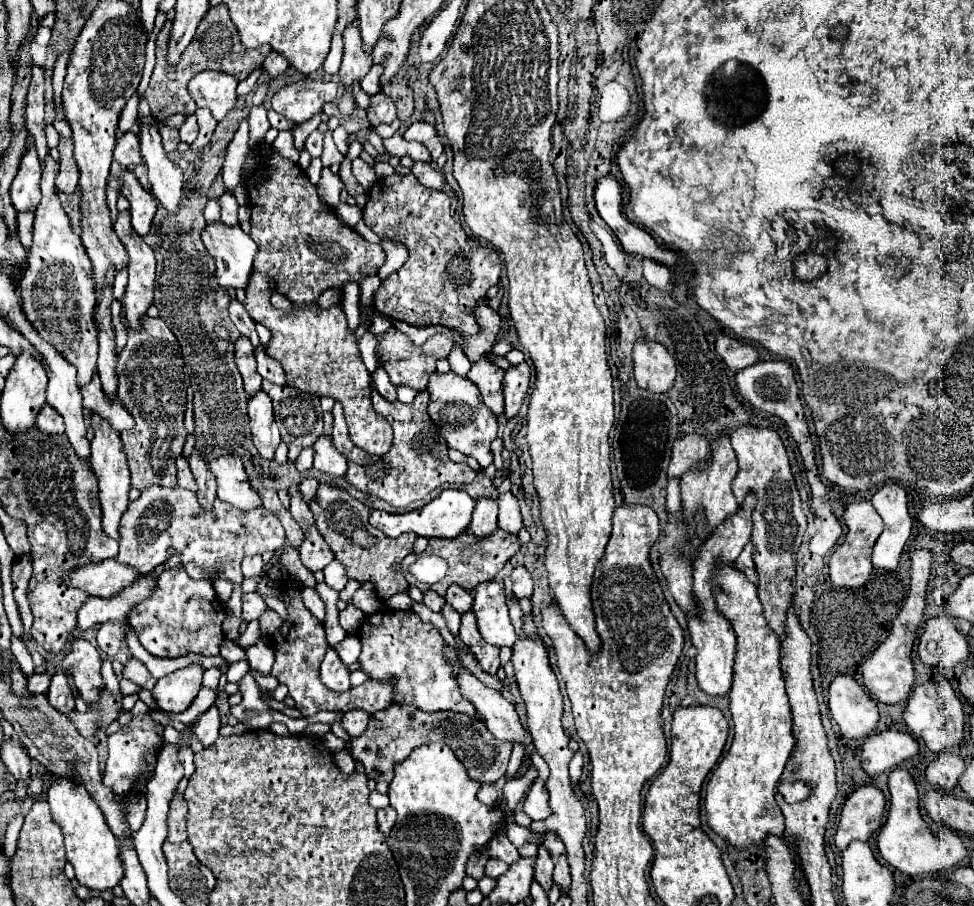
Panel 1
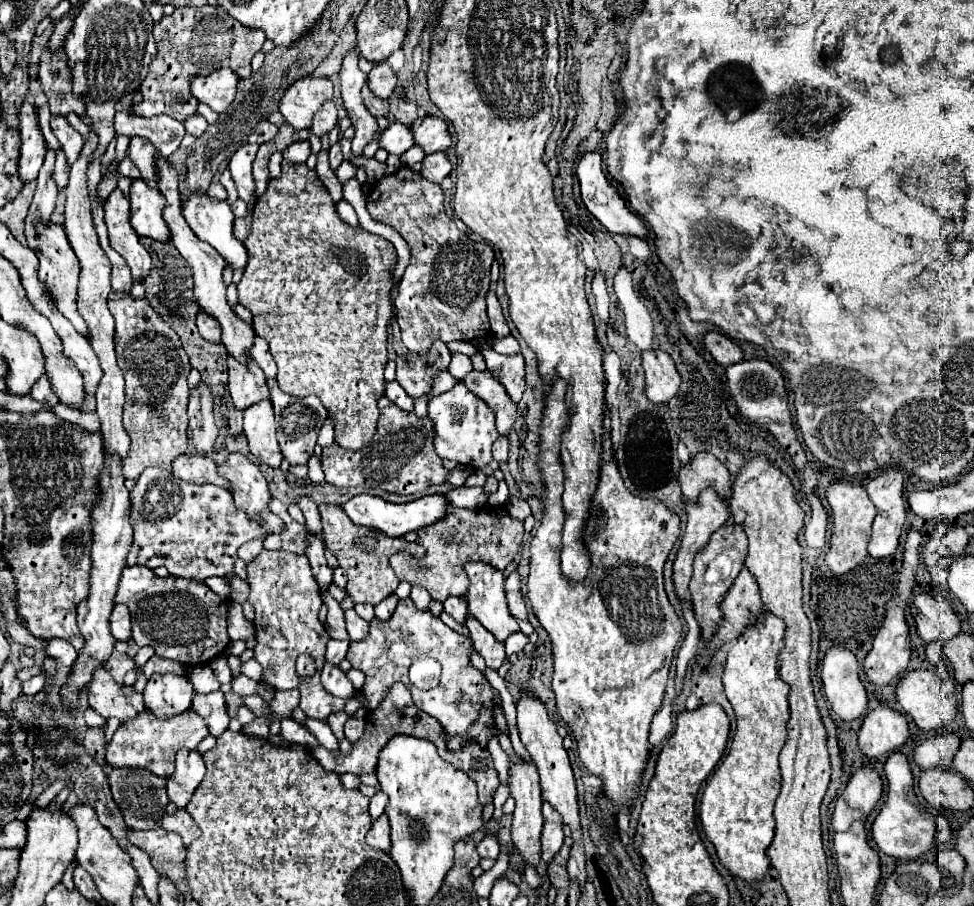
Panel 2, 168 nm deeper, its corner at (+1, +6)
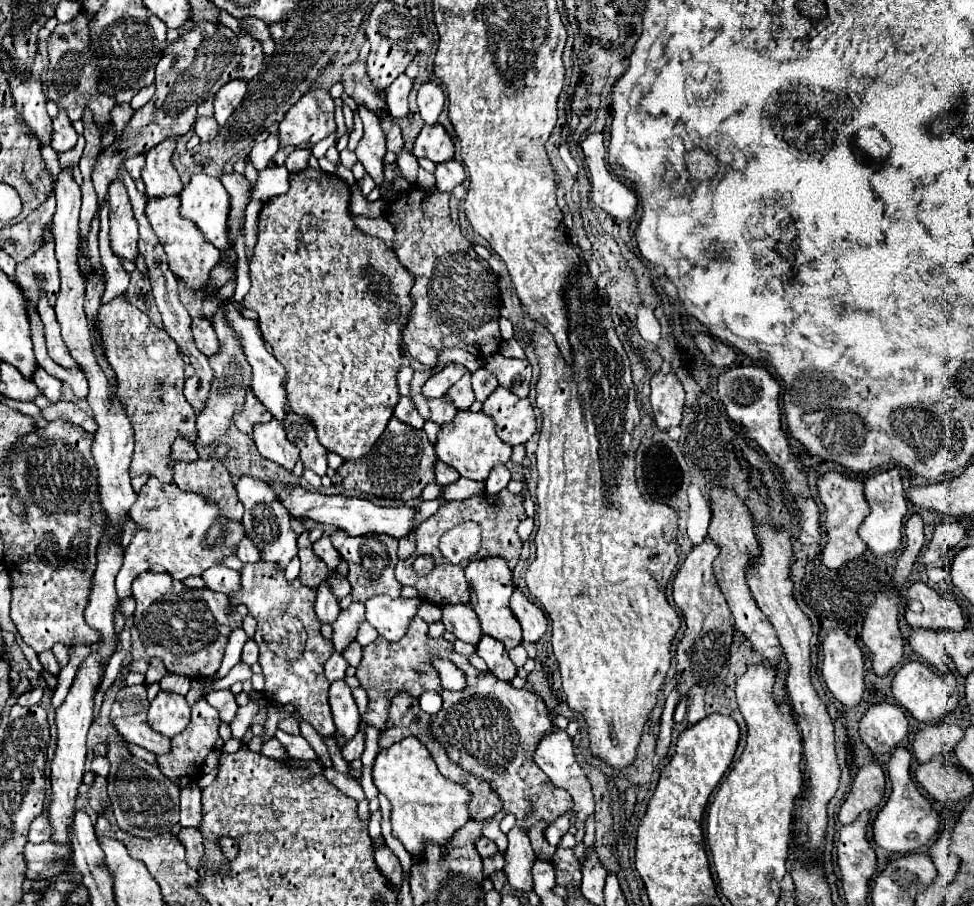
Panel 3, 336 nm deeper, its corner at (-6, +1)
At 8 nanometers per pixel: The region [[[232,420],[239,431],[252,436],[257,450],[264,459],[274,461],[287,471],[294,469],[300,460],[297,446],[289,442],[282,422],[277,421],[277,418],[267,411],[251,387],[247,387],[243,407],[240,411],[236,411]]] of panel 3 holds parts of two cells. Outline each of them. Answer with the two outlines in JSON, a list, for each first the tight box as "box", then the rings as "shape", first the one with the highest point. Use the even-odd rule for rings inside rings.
[{"box":[232,387,274,436],"shape":[[[247,387],[243,407],[240,411],[236,411],[232,418],[235,426],[245,435],[252,436],[256,423],[268,423],[271,419],[274,419],[272,413],[267,411],[267,408],[261,403],[260,399],[257,399],[251,387]]]},{"box":[252,418,300,471],"shape":[[[277,418],[268,423],[256,423],[252,431],[252,440],[264,459],[274,461],[287,471],[292,471],[300,460],[297,446],[289,442],[282,422],[277,421]]]}]

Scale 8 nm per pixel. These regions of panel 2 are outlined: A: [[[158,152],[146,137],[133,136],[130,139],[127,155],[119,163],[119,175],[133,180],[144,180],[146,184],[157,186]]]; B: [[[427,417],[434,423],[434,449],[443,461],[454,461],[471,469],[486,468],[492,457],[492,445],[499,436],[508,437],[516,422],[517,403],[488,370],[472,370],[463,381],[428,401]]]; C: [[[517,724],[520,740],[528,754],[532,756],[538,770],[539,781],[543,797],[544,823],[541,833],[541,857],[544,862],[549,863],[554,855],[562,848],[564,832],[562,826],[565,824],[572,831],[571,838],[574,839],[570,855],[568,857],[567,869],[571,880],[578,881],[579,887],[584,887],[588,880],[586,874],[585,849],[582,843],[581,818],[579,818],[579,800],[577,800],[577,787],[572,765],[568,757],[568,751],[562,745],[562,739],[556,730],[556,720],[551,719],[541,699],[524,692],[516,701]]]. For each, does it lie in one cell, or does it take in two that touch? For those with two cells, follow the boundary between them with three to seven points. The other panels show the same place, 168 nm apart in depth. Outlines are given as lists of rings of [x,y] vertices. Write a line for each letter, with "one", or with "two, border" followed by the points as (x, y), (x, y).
A: two, border (127, 155), (135, 167), (141, 178)
B: two, border (462, 381), (491, 409), (494, 414), (495, 430), (499, 435)
C: two, border (543, 801), (546, 800), (559, 813), (564, 823)

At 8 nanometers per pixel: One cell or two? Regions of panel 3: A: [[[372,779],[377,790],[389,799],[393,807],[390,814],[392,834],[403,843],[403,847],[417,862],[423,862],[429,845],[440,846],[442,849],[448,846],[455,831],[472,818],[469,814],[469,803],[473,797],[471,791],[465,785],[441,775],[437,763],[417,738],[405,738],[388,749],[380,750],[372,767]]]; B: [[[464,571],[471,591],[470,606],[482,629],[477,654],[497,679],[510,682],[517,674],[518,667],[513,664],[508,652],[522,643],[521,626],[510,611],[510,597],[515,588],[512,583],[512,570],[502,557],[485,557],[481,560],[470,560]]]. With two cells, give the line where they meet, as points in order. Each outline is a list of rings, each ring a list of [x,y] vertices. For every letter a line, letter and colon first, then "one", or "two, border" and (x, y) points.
A: one
B: two, border (482, 634), (488, 634), (496, 638), (507, 652)

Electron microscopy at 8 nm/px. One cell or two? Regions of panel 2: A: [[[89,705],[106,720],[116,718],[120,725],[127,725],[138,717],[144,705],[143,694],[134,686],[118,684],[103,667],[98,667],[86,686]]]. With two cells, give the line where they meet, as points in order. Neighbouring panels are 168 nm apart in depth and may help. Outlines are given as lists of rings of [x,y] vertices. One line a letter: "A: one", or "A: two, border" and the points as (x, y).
A: one

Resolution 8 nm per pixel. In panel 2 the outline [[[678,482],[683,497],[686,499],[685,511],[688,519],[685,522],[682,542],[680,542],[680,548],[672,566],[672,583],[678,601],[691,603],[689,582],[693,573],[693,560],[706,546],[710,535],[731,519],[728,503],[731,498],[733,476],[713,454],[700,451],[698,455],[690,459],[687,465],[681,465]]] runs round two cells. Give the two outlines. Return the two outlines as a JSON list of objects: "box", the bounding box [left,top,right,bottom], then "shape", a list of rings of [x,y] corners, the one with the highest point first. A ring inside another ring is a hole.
[{"box":[678,451,733,504],"shape":[[[700,451],[687,465],[681,465],[678,482],[687,501],[698,503],[699,494],[705,488],[715,490],[727,504],[730,501],[733,476],[707,451]]]},{"box":[672,488,731,603],"shape":[[[705,488],[699,494],[698,503],[692,501],[685,501],[685,511],[688,519],[685,522],[682,542],[680,542],[680,548],[674,565],[672,566],[672,583],[674,585],[674,593],[678,598],[678,601],[691,603],[691,595],[689,593],[689,582],[693,573],[693,560],[698,553],[701,553],[703,547],[706,546],[710,535],[716,530],[719,530],[721,526],[730,522],[731,515],[727,502],[722,501],[722,498],[718,496],[712,488]]]}]

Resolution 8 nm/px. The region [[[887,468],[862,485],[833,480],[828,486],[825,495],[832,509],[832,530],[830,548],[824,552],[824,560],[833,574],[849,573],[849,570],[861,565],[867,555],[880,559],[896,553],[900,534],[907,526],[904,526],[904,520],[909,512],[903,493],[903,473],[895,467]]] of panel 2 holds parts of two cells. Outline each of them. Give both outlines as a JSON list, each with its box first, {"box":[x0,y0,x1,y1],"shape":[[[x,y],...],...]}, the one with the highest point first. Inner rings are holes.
[{"box":[864,467,909,559],"shape":[[[895,467],[887,468],[882,474],[864,482],[868,498],[877,510],[872,521],[870,541],[867,546],[868,555],[874,559],[886,558],[896,553],[900,534],[907,526],[907,524],[904,526],[906,514],[909,516],[906,496],[903,493],[903,473]]]},{"box":[824,480,877,575],"shape":[[[833,480],[828,486],[825,495],[832,509],[832,530],[830,530],[829,538],[830,548],[824,552],[824,560],[833,574],[844,575],[849,573],[849,570],[861,565],[866,559],[872,521],[877,510],[870,498],[868,498],[864,484],[850,484],[843,480]]]}]

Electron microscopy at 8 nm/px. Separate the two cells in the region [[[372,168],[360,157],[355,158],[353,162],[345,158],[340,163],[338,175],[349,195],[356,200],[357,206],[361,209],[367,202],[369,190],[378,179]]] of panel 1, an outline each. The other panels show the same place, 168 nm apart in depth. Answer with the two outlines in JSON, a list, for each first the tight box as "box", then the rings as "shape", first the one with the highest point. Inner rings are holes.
[{"box":[351,157,378,192],"shape":[[[358,157],[353,160],[351,168],[355,179],[365,188],[365,191],[369,192],[378,179],[372,169],[373,167],[370,167],[364,160]]]},{"box":[338,158,368,209],"shape":[[[349,158],[343,159],[340,163],[338,175],[341,177],[343,185],[347,188],[349,195],[352,196],[352,199],[356,200],[357,206],[360,206],[362,209],[367,202],[368,192],[365,191],[365,188],[355,179],[355,176],[353,176],[351,172],[351,167],[352,161],[349,160]]]}]

